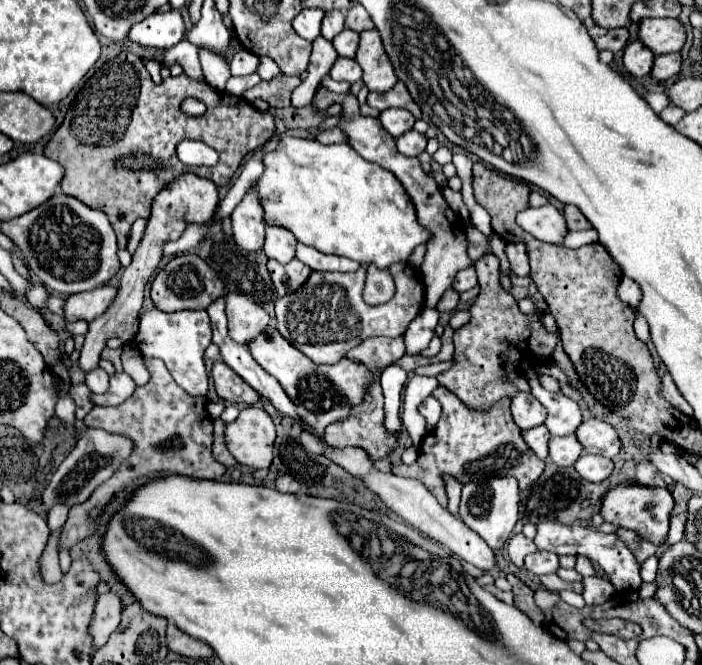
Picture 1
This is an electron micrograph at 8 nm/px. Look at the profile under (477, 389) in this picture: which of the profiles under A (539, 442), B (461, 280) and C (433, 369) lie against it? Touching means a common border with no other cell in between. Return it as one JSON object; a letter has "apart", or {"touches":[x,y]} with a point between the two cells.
{"A":"apart","B":{"touches":[476,274]},"C":{"touches":[446,369]}}

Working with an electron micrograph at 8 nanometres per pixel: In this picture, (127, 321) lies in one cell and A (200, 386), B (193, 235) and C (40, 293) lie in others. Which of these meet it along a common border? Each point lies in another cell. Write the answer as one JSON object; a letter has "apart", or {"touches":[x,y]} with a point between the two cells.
{"A":{"touches":[136,328]},"B":{"touches":[181,234]},"C":"apart"}

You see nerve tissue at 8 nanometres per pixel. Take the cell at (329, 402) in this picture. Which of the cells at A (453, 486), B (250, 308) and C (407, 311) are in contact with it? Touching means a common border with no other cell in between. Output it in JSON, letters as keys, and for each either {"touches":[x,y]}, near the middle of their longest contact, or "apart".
{"A":"apart","B":{"touches":[257,334]},"C":{"touches":[304,353]}}

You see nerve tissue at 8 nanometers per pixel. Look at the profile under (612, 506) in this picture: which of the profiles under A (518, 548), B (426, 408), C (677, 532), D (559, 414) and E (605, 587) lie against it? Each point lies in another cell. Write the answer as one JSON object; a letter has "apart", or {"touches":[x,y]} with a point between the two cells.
{"A":"apart","B":"apart","C":{"touches":[668,530]},"D":"apart","E":"apart"}

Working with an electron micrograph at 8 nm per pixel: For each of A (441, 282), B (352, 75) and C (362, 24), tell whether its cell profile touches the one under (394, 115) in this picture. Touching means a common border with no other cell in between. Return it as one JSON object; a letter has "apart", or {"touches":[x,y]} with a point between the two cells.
{"A":{"touches":[385,128]},"B":"apart","C":"apart"}

